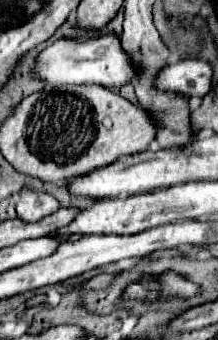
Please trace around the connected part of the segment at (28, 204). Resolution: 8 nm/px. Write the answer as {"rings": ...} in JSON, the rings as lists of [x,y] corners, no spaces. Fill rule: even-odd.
{"rings":[[[23,189],[21,199],[17,203],[17,217],[23,219],[25,223],[35,223],[41,221],[43,217],[55,213],[59,209],[59,201],[43,191],[29,191]]]}

